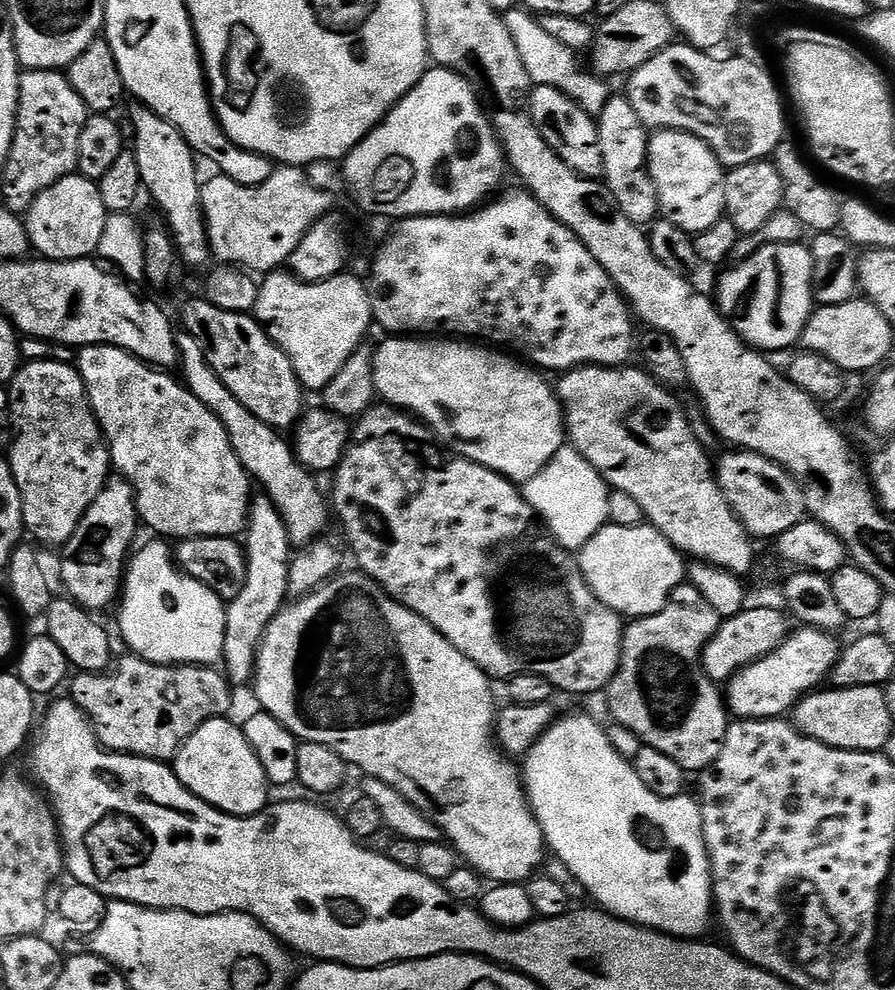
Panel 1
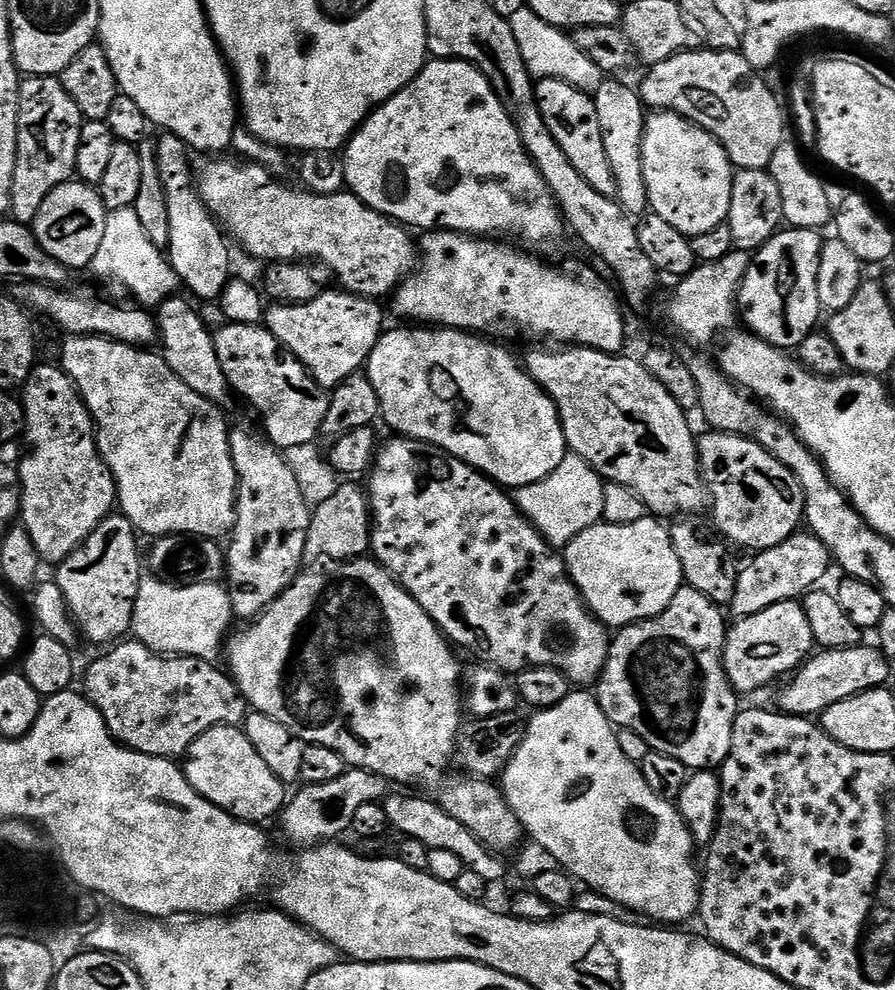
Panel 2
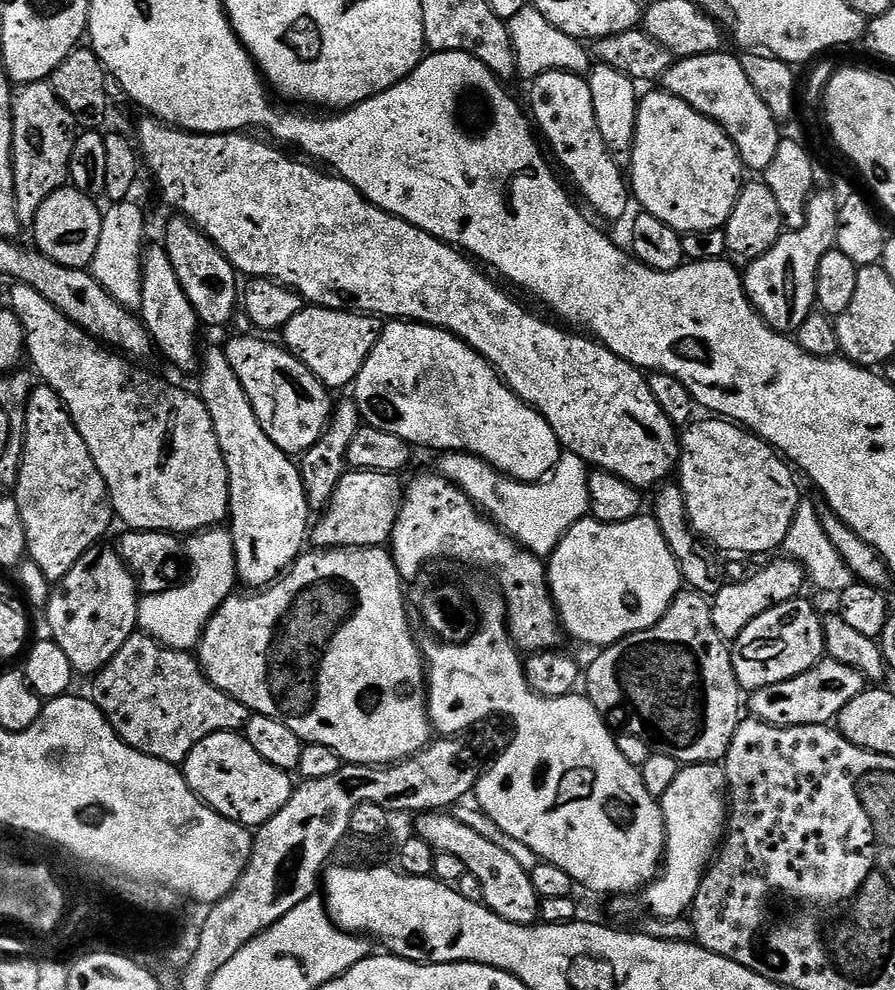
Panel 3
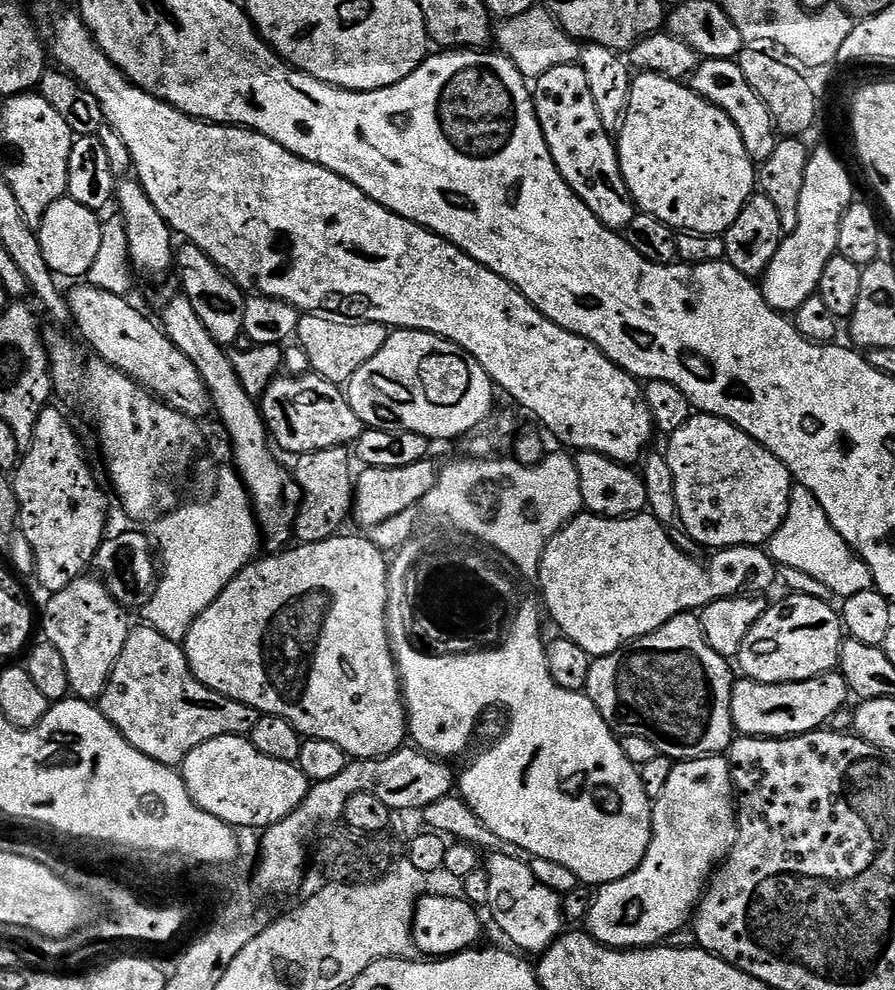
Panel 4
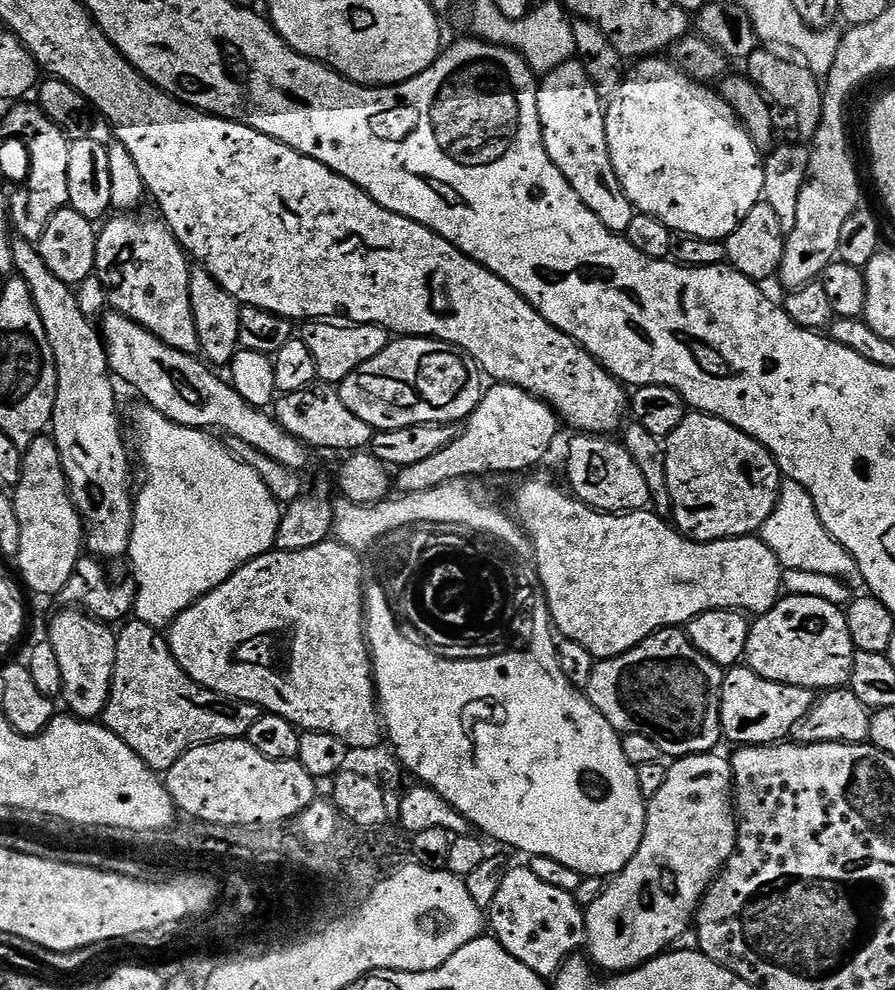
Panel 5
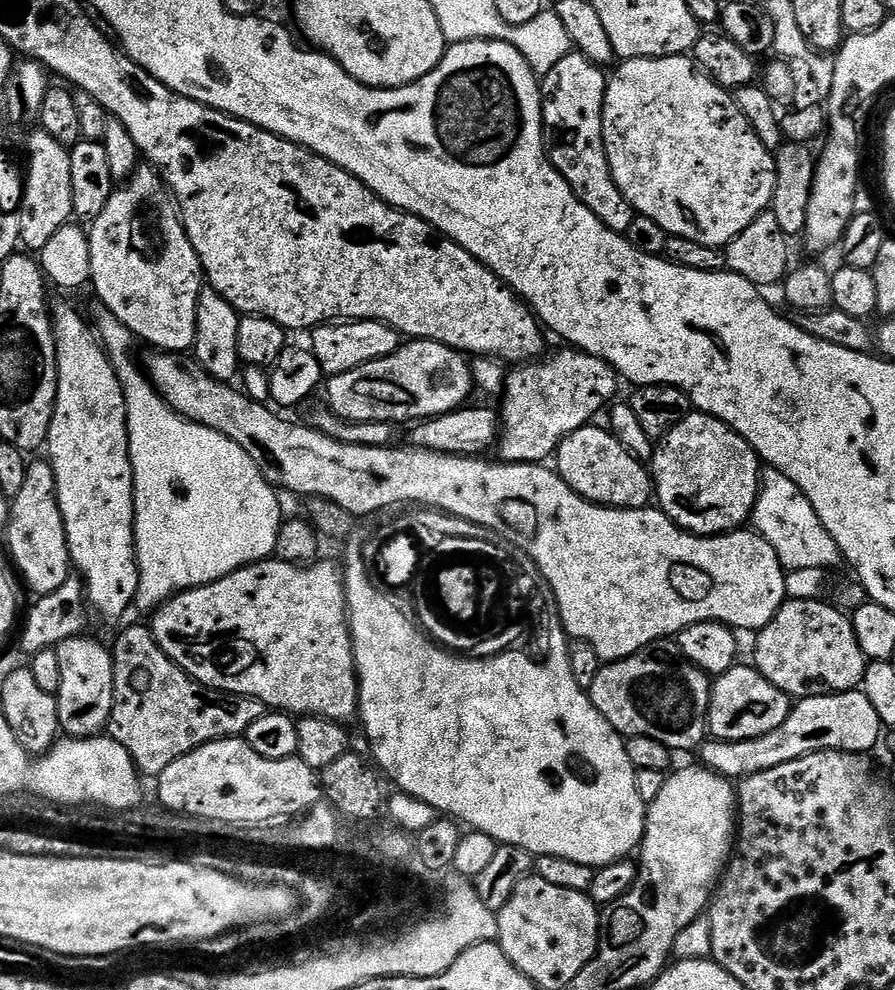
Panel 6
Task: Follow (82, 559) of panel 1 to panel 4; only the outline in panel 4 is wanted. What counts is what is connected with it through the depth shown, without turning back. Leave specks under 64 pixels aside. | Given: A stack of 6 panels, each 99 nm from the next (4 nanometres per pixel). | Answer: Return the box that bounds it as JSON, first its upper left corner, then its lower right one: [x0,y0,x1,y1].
[42,574,130,701]

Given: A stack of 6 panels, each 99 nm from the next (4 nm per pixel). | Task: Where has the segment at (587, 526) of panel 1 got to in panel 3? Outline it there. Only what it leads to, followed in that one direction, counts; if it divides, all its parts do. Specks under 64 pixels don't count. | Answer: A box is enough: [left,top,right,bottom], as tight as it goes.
[434,451,590,556]

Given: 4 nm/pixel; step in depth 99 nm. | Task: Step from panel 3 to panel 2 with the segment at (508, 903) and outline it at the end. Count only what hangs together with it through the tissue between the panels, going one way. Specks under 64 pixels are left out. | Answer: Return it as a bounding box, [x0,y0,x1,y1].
[382,794,504,882]

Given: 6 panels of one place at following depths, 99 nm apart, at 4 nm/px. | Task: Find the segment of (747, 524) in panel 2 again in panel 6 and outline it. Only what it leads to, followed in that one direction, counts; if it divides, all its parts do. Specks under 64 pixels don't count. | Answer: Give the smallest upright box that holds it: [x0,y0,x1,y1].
[650,410,762,536]

